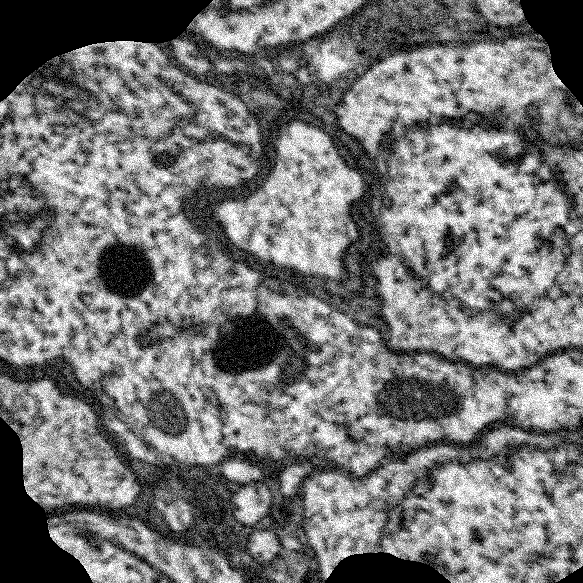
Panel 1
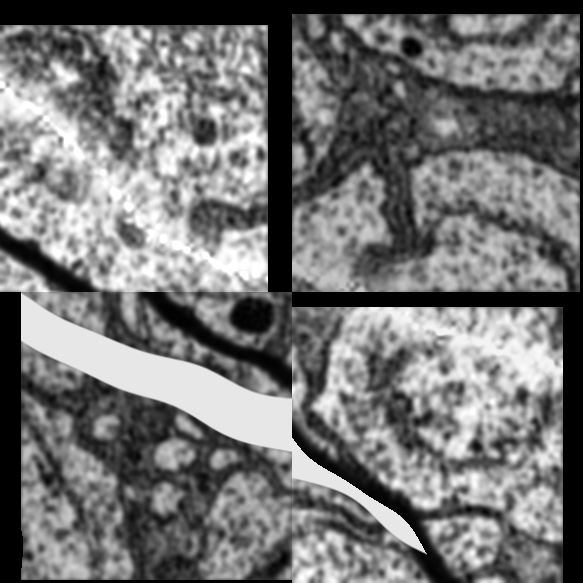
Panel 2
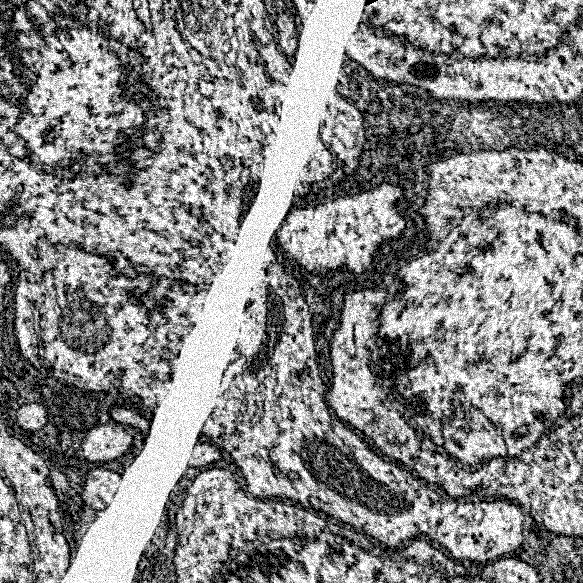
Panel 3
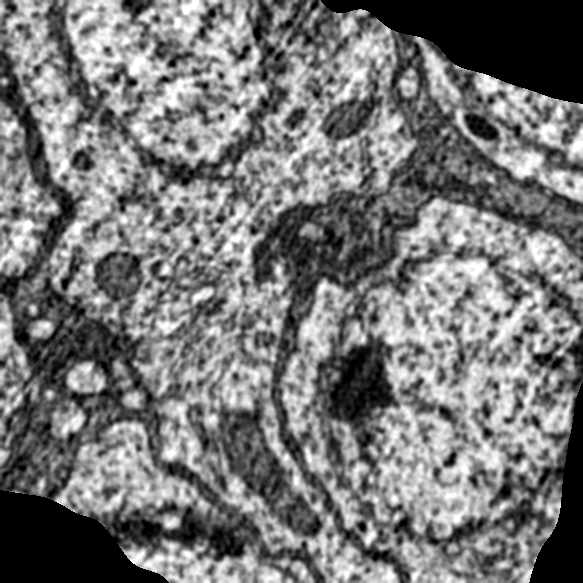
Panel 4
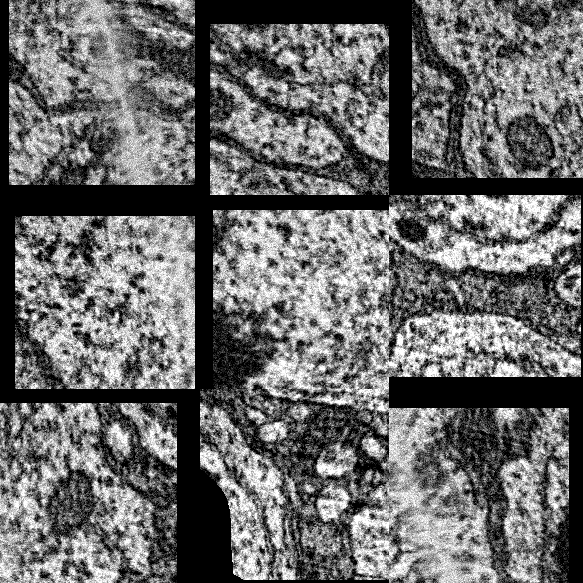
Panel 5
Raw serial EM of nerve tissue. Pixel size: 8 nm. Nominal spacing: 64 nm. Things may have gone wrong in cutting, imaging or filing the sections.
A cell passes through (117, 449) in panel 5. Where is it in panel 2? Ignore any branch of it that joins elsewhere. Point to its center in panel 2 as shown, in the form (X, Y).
(318, 29)

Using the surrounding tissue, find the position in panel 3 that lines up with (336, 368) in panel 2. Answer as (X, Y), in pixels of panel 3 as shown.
(348, 369)

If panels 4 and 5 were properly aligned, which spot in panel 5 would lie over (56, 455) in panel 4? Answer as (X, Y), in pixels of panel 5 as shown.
(335, 538)

